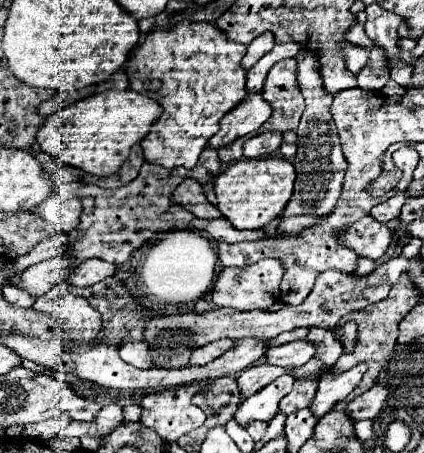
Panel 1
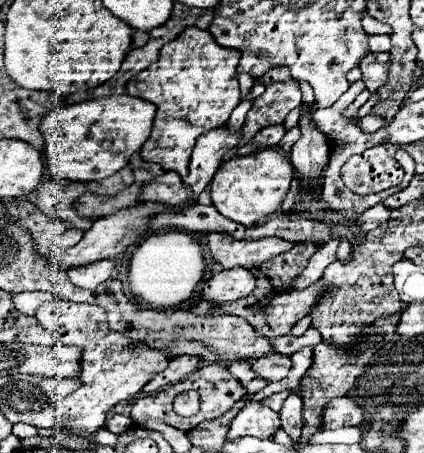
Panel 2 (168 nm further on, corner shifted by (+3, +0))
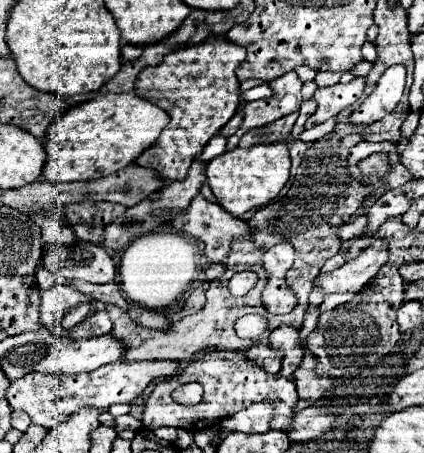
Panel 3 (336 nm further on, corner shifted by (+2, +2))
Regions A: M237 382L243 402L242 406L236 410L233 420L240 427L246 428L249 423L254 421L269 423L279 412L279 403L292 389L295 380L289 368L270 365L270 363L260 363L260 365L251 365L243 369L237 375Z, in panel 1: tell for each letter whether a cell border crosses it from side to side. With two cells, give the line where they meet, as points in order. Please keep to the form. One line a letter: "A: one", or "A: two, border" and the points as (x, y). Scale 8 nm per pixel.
A: two, border (289, 371), (281, 374), (243, 400)

